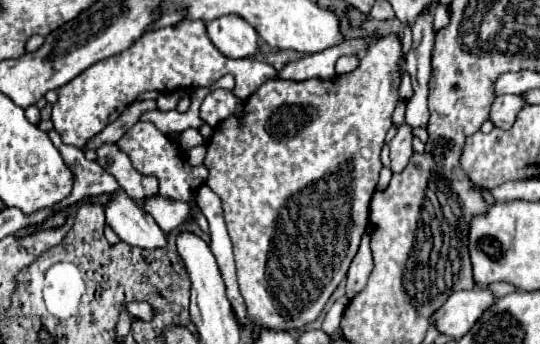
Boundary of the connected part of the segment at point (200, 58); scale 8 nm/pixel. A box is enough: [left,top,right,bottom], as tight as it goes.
[52,20,276,148]

